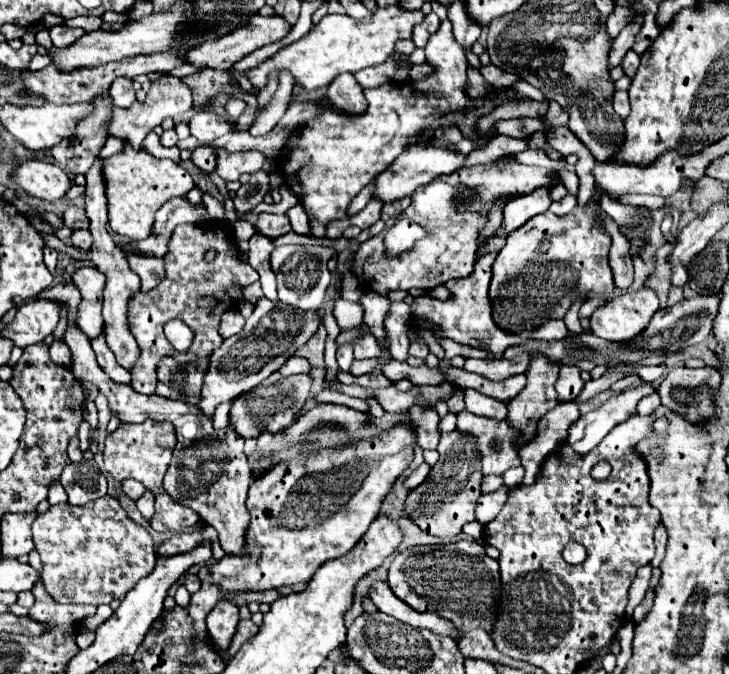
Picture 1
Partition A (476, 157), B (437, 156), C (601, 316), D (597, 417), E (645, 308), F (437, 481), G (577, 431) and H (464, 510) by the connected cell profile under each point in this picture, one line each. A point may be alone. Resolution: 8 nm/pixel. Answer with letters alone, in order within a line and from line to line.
A
B
C E
D G
F H

